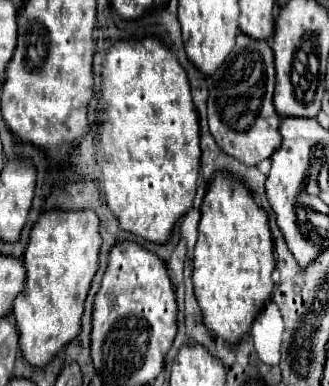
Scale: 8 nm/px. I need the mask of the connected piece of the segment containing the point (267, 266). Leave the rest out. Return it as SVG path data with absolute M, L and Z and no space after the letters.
M218 173L210 183L200 213L202 217L198 223L198 243L194 247L194 271L192 271L194 293L208 331L218 339L236 345L242 341L242 337L250 333L256 315L272 299L274 289L272 273L276 269L276 261L272 235L268 227L268 215L262 211L262 207L254 203L250 191L240 181L236 183L236 179L230 179L226 173Z

